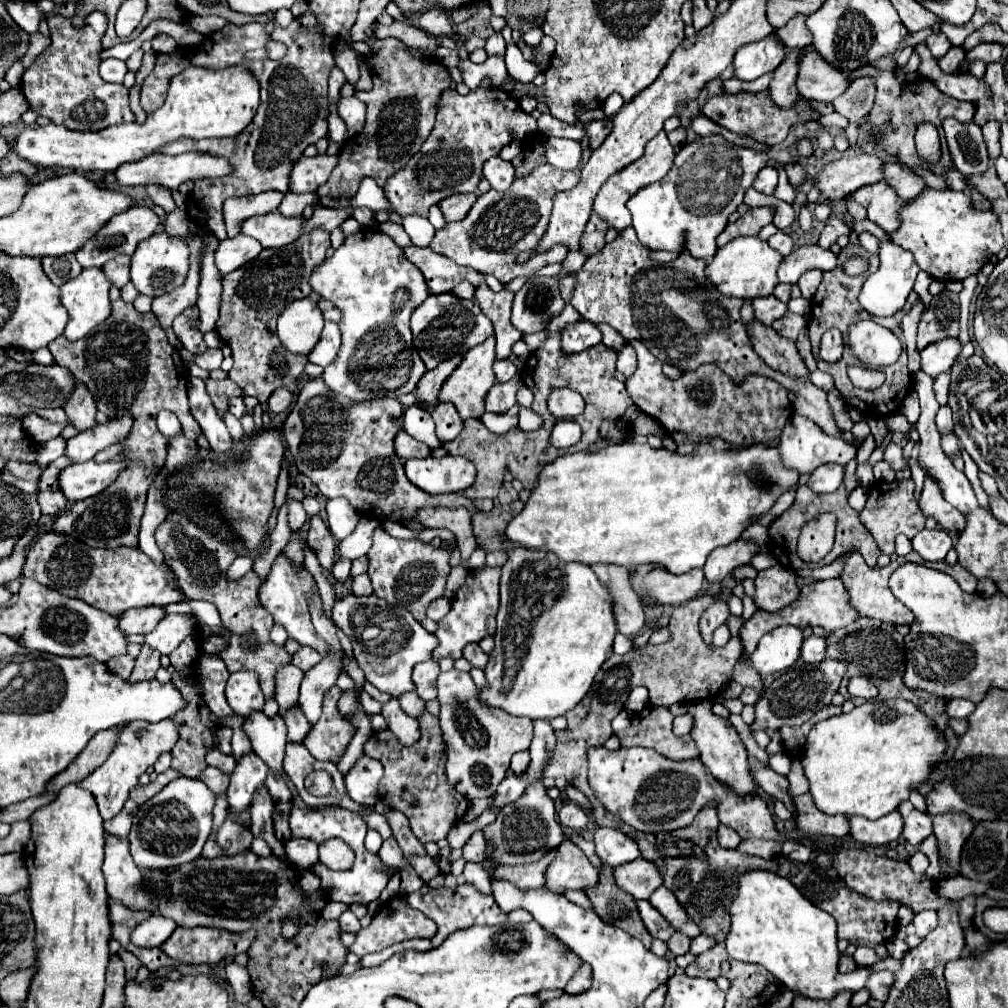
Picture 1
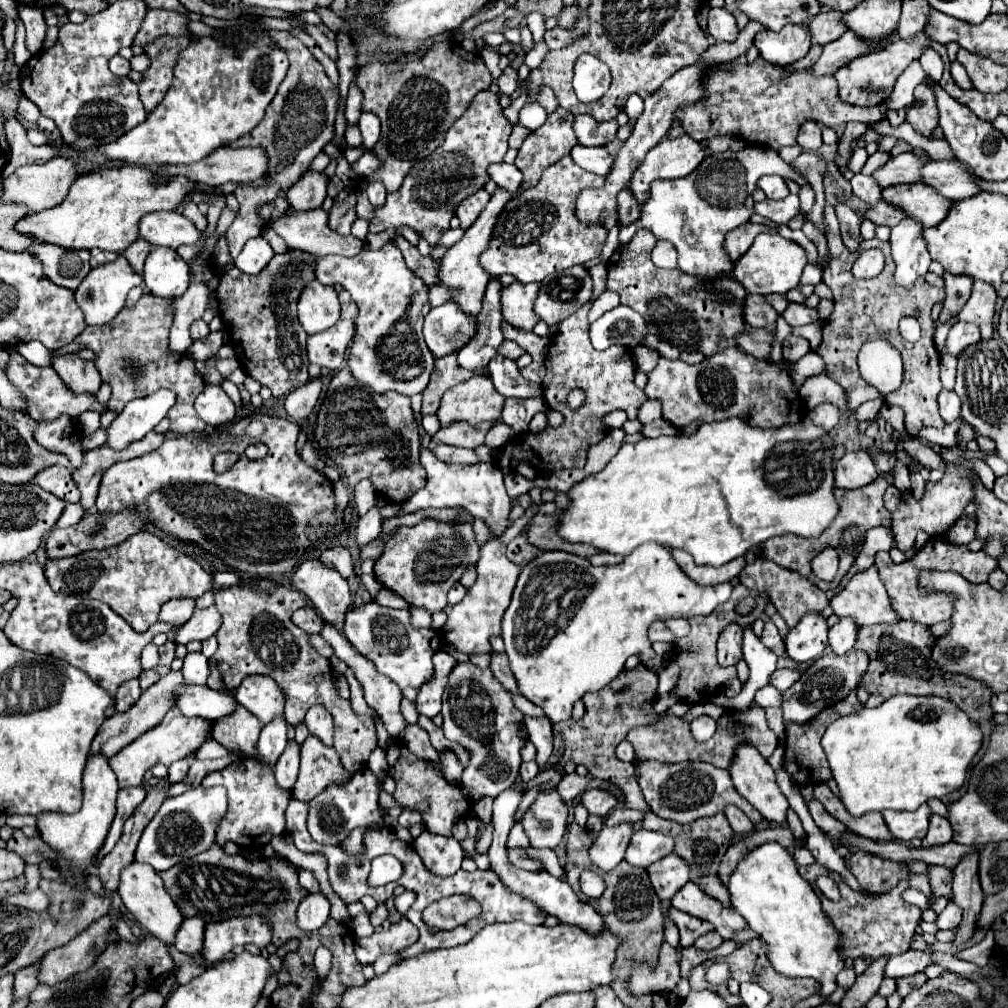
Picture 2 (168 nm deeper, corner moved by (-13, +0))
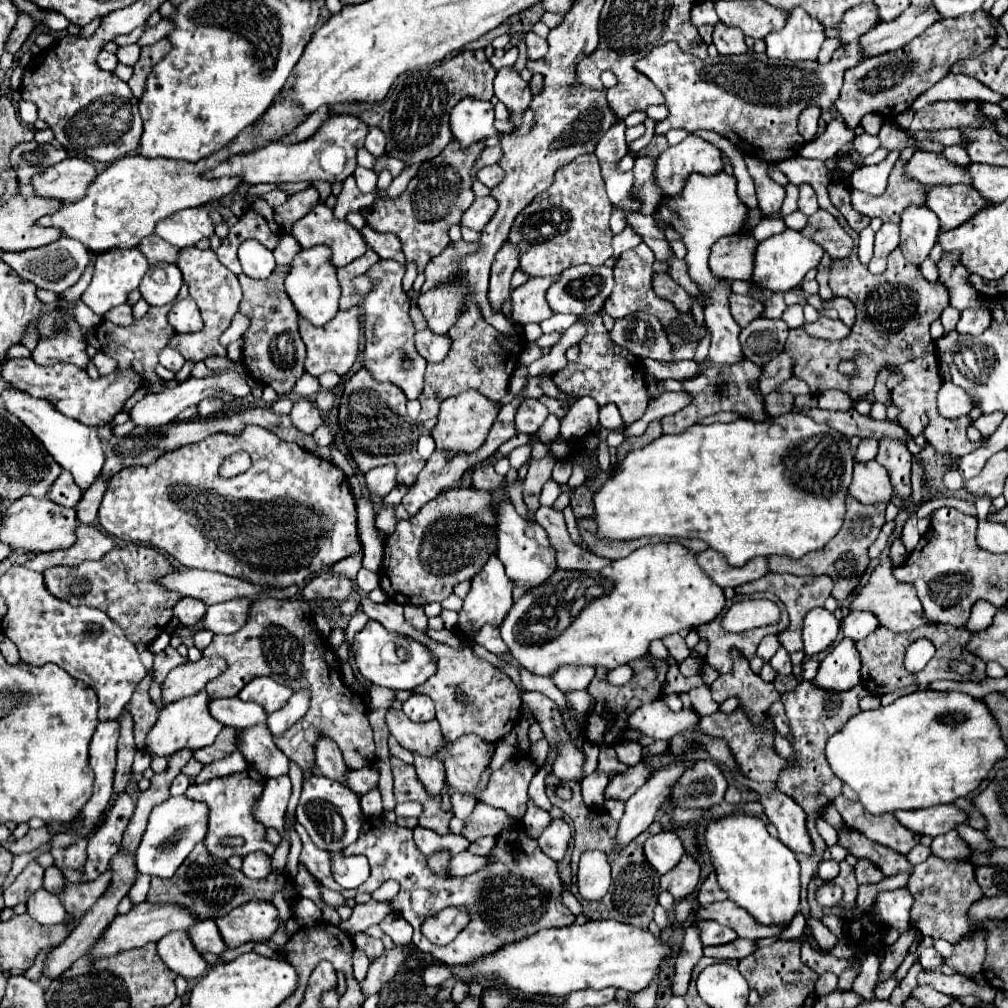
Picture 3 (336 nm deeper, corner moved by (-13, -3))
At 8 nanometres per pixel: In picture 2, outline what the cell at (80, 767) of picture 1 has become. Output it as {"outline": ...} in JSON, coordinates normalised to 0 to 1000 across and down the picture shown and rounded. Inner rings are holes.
{"outline":[[[167,667],[163,673],[159,673],[153,681],[149,681],[147,685],[141,687],[139,694],[125,706],[113,706],[103,718],[101,718],[101,724],[95,728],[91,740],[89,740],[89,746],[87,750],[93,750],[93,748],[101,748],[105,752],[111,752],[117,748],[117,744],[121,744],[123,740],[131,738],[135,732],[139,732],[143,726],[147,726],[149,722],[157,720],[161,716],[161,712],[165,710],[165,706],[171,702],[173,696],[169,696],[169,685],[173,685],[173,681],[179,681],[183,679],[183,673],[181,673],[181,667]]]}

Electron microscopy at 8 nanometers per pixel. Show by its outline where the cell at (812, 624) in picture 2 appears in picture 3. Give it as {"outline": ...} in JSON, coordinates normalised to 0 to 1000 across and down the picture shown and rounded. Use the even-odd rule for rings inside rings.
{"outline":[[[808,602],[798,614],[798,648],[802,652],[821,644],[833,626],[833,616],[817,602]]]}

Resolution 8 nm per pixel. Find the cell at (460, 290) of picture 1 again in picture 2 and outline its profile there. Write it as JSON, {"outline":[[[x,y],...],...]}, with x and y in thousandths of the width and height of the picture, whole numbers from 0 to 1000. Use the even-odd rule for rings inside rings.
{"outline":[[[431,284],[431,286],[427,286],[427,302],[429,304],[435,304],[435,302],[440,302],[442,298],[446,298],[448,294],[452,294],[454,292],[454,286],[442,286],[442,284]]]}

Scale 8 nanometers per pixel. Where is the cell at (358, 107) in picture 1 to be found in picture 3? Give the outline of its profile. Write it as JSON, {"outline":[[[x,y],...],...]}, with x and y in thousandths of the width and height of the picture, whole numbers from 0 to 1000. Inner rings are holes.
{"outline":[[[367,126],[367,132],[365,132],[365,136],[363,136],[363,144],[361,144],[371,156],[377,156],[377,154],[381,154],[381,146],[383,146],[383,136],[381,136],[381,132],[377,130],[377,128],[371,128],[371,126]]]}

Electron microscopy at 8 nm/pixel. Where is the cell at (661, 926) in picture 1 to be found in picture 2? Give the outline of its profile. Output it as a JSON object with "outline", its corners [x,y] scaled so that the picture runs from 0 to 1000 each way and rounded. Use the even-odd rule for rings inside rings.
{"outline":[[[663,901],[661,911],[667,913],[667,915],[673,919],[673,923],[675,923],[675,938],[677,938],[677,940],[687,938],[688,933],[690,933],[692,929],[696,929],[698,925],[708,923],[702,915],[696,915],[696,913],[685,909],[685,907],[681,907],[681,905],[675,905],[675,903],[671,903],[671,901]]]}

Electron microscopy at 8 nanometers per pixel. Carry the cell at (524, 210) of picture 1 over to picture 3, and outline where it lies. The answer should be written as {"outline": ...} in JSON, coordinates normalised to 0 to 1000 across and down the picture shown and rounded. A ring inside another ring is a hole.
{"outline":[[[589,152],[560,164],[552,170],[546,188],[530,195],[506,227],[504,237],[516,241],[516,267],[526,275],[540,275],[556,273],[560,267],[577,261],[599,263],[607,255],[609,231],[603,223],[607,207]]]}

